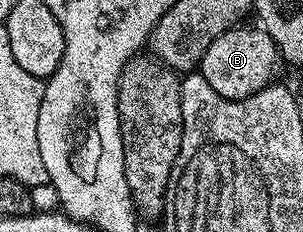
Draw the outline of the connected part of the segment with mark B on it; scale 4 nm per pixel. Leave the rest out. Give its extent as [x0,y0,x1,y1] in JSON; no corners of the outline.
[197,27,281,101]

